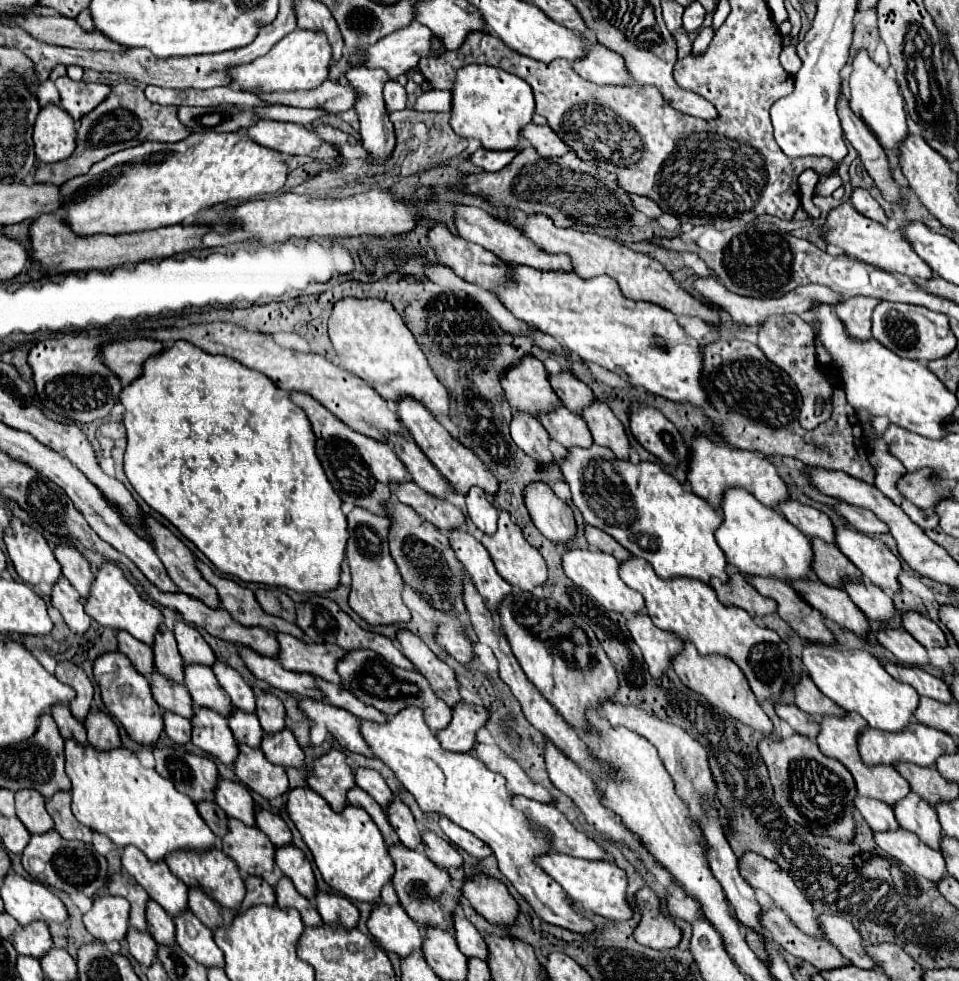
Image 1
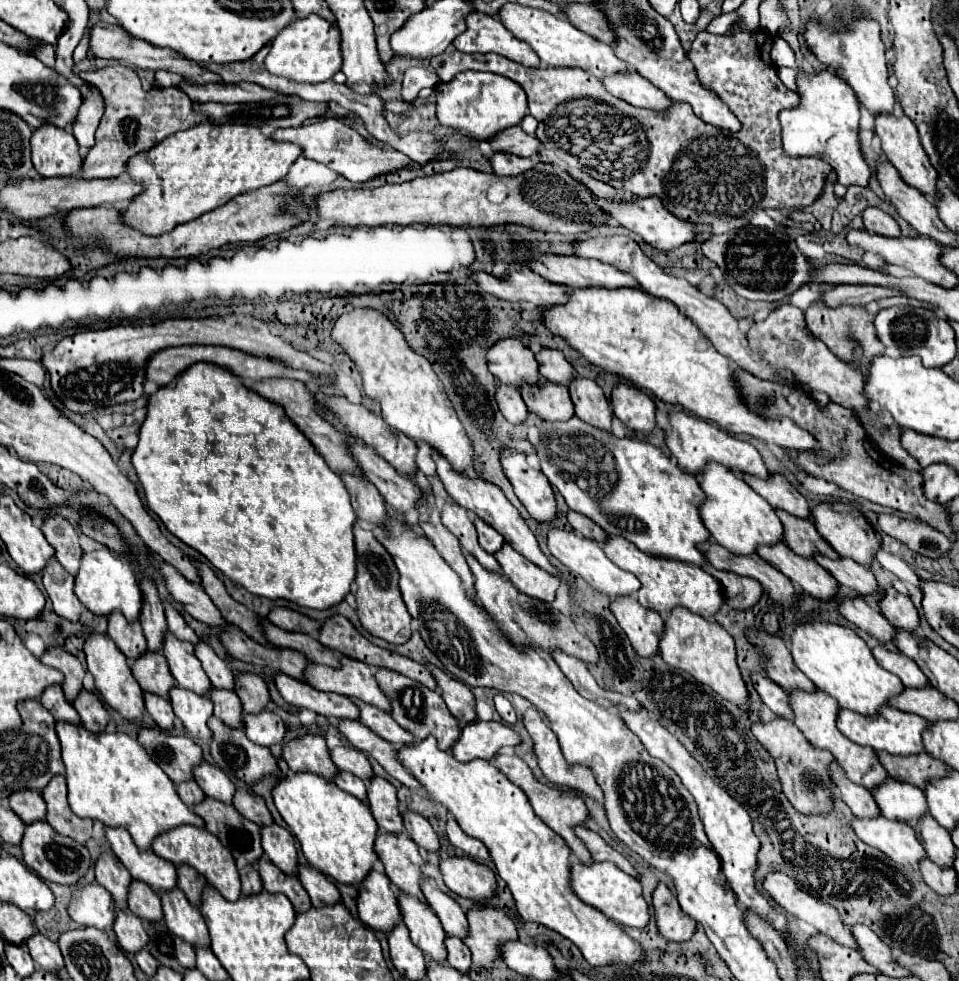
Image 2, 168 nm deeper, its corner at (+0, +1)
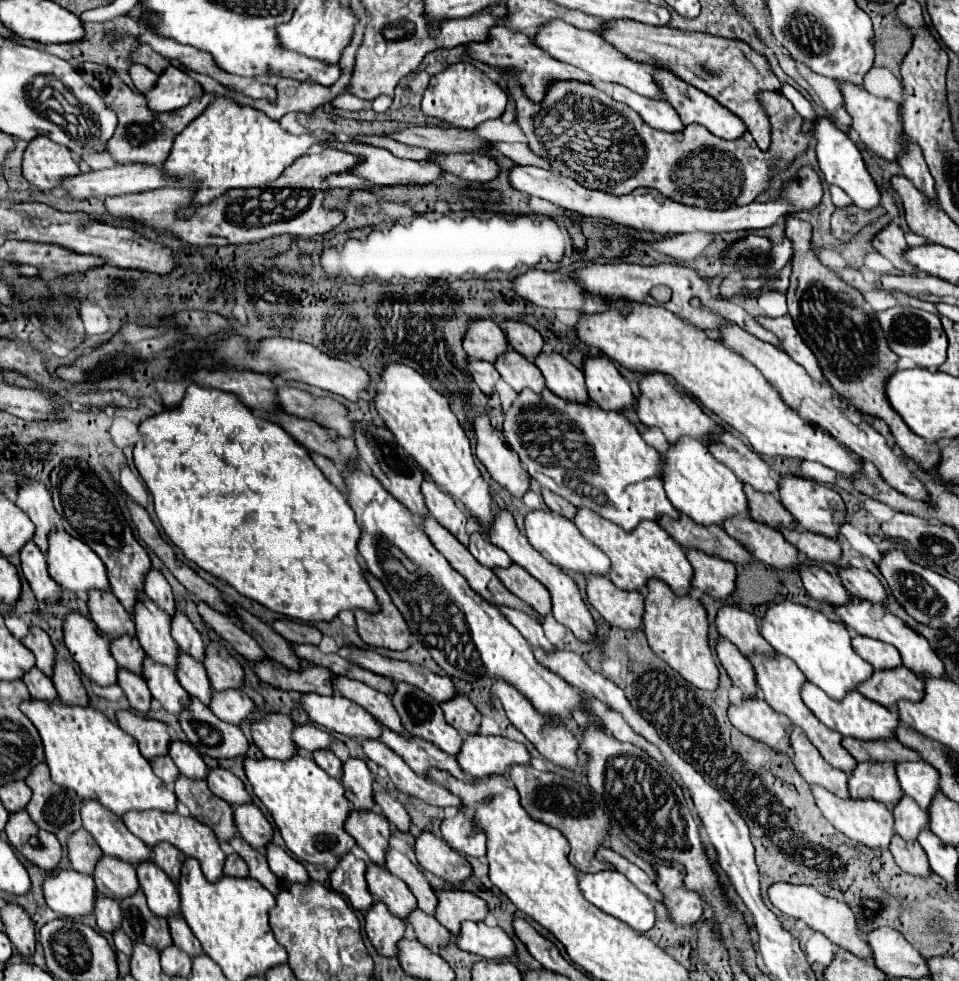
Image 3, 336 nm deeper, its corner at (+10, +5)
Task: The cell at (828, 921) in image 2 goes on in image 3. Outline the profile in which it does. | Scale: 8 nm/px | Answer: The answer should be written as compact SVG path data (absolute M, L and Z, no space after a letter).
M787 882L773 884L769 888L769 898L771 898L773 906L779 908L783 914L803 920L807 926L825 934L833 944L837 944L845 952L851 952L859 958L871 958L873 956L873 952L869 952L867 940L861 936L861 930L857 928L855 914L851 912L851 908L845 902L827 898L821 892L817 892L813 886L793 886L793 884L787 884Z

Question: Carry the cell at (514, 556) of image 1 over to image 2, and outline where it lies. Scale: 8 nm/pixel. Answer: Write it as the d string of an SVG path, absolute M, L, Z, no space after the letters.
M503 544L503 548L495 552L495 560L501 564L503 574L523 594L545 602L551 602L555 598L555 592L559 590L561 580L557 576L551 576L547 570L531 564L531 560L515 552L509 544Z

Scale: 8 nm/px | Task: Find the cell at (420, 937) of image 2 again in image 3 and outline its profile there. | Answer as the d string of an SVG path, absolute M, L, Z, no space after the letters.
M367 862L365 878L367 878L367 886L369 886L371 894L377 900L385 902L387 908L395 916L405 920L407 914L417 908L417 900L411 894L411 890L407 888L407 884L403 880L399 880L397 876L393 876L385 866L377 866L373 862Z

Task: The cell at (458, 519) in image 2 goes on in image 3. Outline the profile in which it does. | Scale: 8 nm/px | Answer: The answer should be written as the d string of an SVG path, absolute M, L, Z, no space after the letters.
M425 480L421 484L421 494L425 498L427 510L433 518L437 518L441 522L441 526L445 526L461 544L469 544L469 536L467 536L467 516L465 512L455 504L455 500L445 494L443 490L439 490L431 480Z

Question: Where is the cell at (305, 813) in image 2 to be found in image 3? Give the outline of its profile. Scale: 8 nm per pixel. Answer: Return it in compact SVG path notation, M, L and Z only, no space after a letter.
M299 750L285 762L245 758L243 770L257 798L271 812L285 846L295 854L295 858L333 870L339 858L355 844L343 828L343 822L349 816L349 800L345 798L341 782L325 774L311 758L299 754Z

